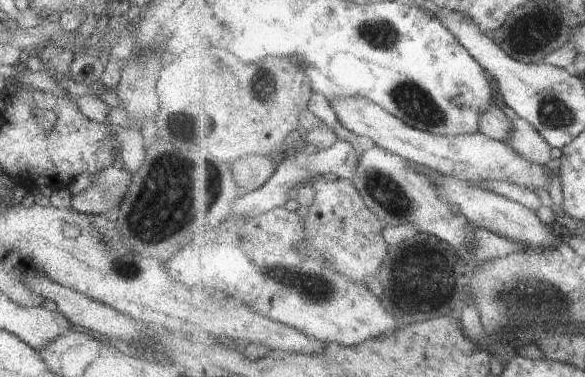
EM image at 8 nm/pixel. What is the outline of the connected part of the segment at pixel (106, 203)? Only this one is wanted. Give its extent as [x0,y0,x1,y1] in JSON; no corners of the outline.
[70,165,132,214]

